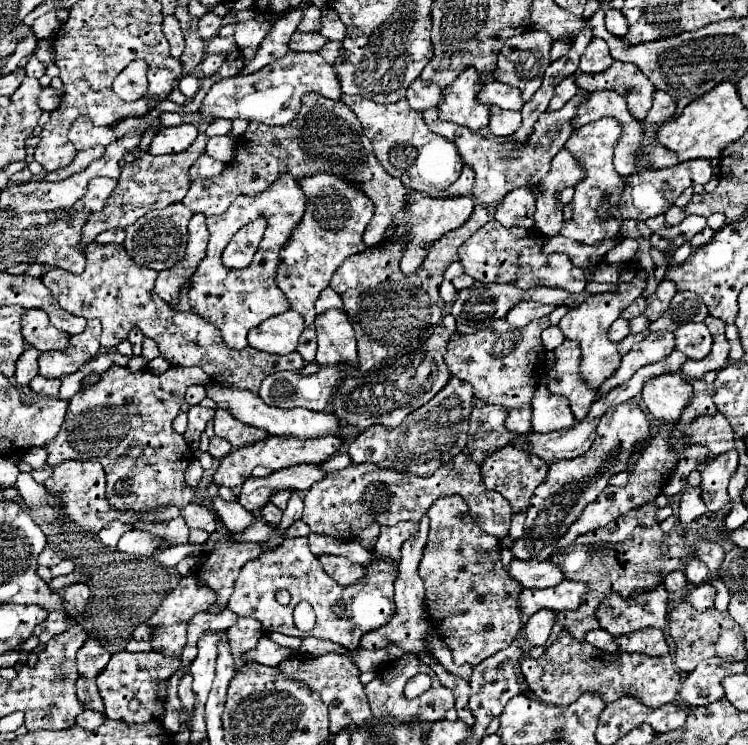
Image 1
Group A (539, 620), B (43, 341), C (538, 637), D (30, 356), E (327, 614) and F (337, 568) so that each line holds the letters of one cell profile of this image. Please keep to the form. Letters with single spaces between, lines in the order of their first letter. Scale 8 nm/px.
A C
B
D
E
F

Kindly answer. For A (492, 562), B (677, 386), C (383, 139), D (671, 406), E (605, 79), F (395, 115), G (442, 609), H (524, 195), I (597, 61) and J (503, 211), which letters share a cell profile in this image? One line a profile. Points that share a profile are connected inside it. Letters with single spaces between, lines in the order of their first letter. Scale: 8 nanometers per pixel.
A G
B D
C F
E
H J
I

